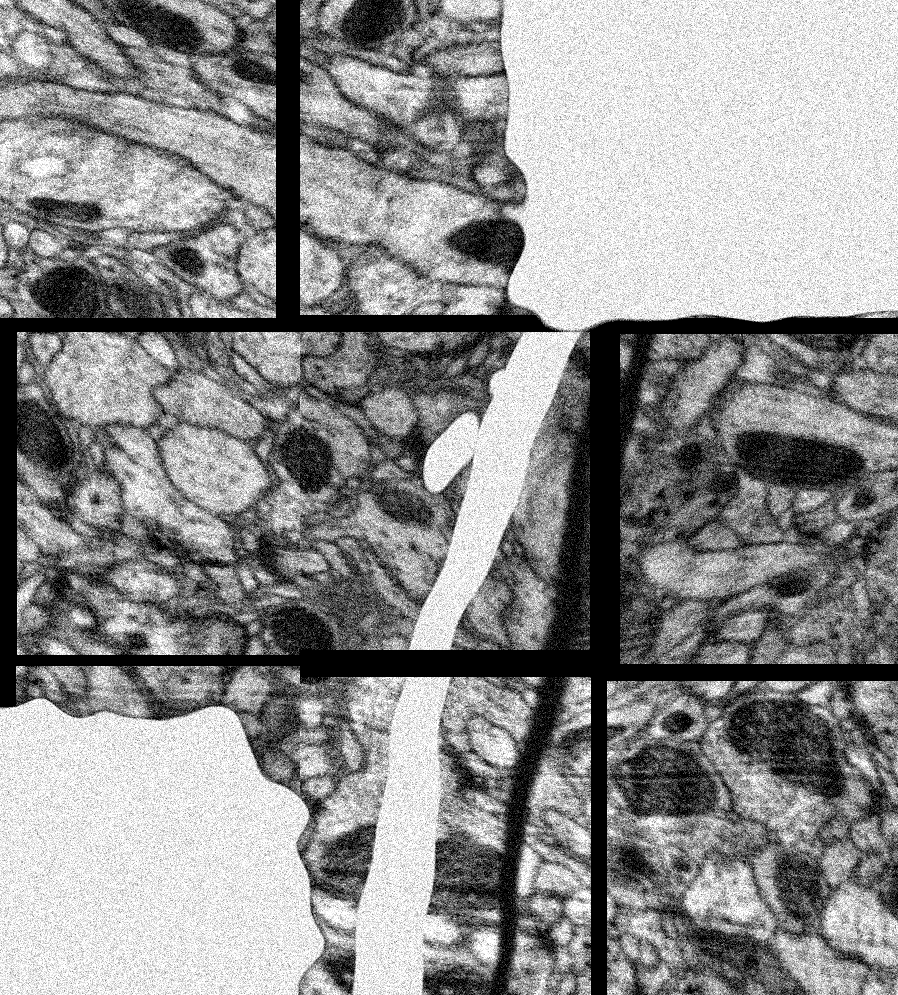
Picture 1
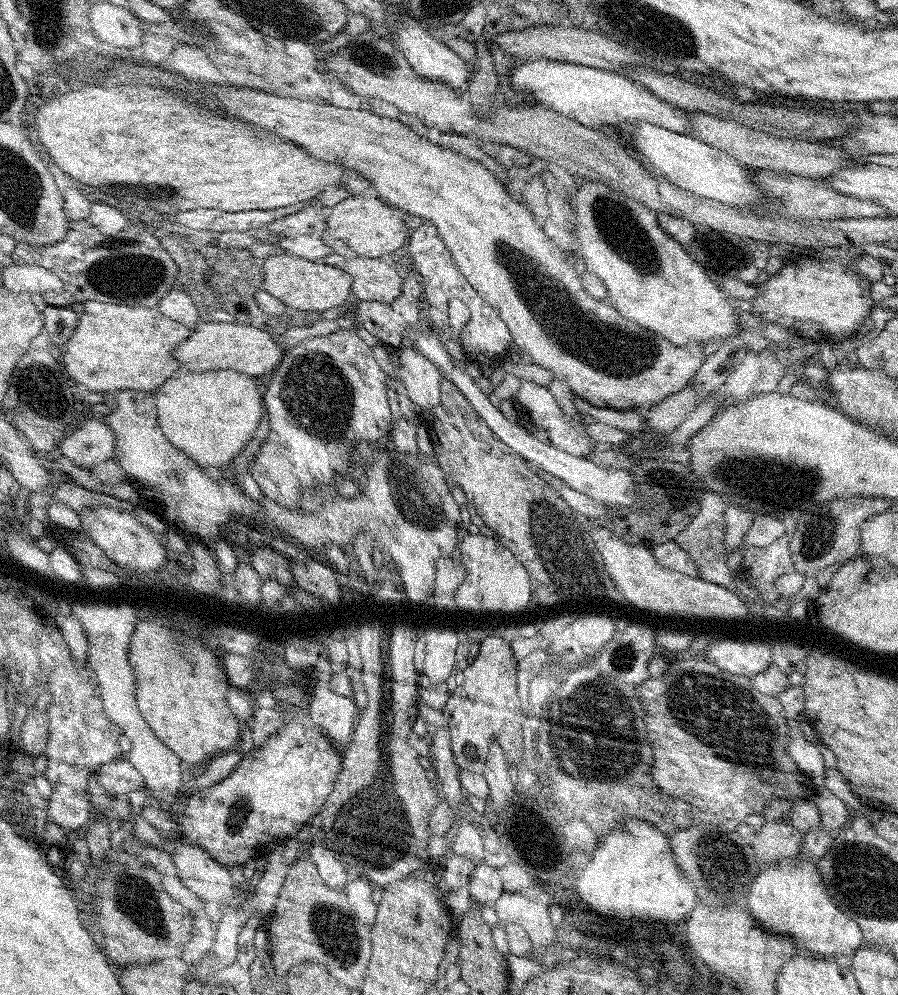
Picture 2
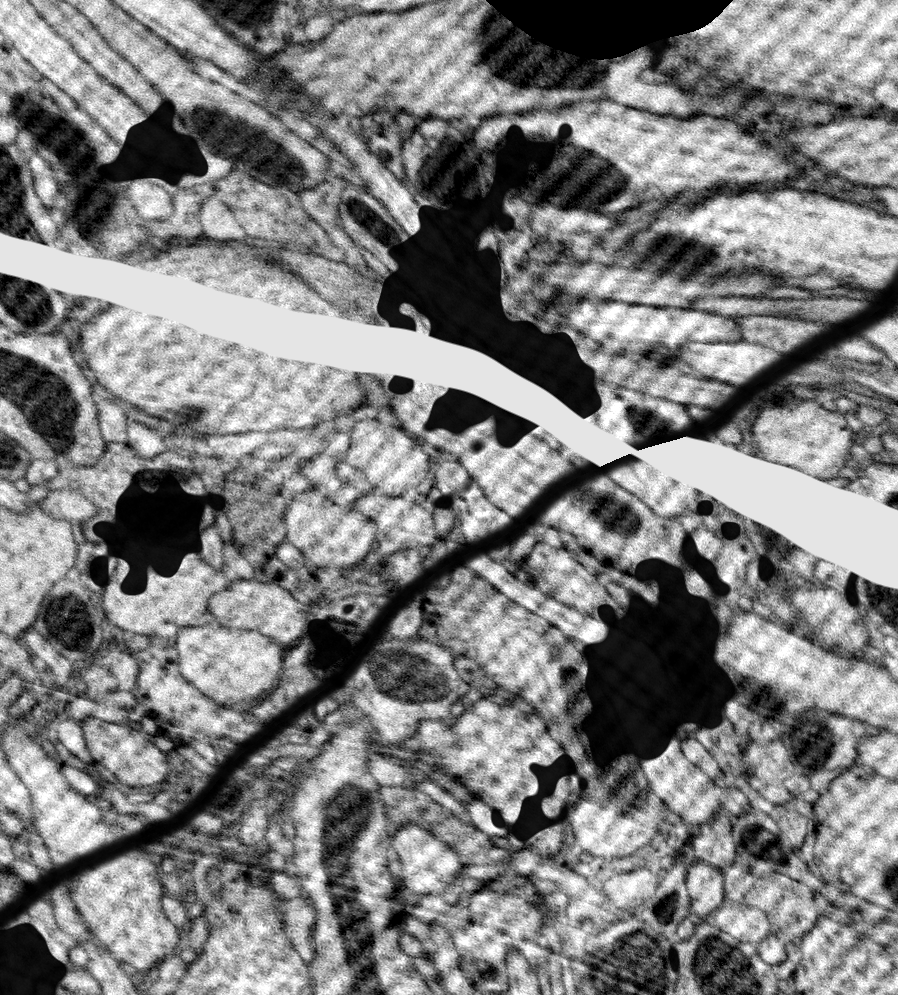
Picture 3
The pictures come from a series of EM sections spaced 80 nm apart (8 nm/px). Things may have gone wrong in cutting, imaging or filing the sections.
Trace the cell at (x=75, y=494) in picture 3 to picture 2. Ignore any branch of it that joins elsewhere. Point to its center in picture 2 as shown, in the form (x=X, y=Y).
(x=18, y=279)

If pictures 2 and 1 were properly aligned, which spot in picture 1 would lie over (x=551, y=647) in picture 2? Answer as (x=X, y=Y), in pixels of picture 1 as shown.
(x=574, y=728)

